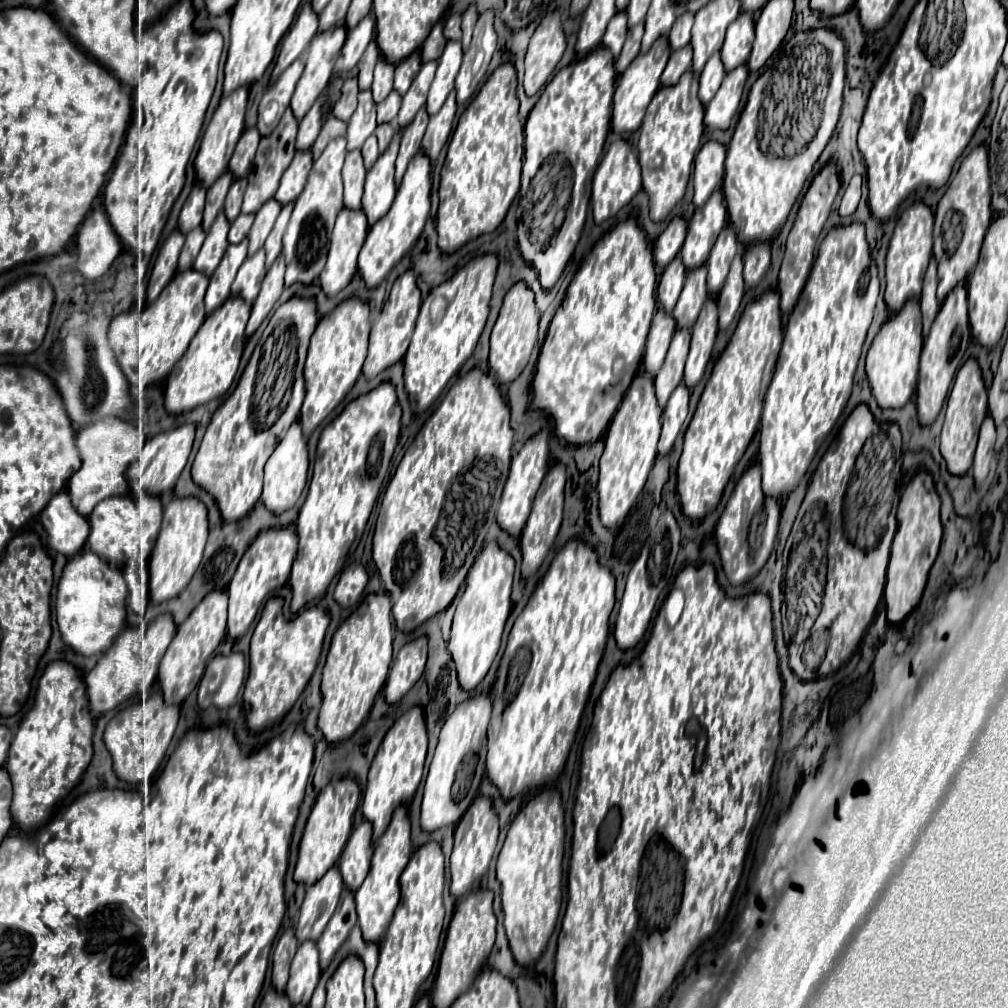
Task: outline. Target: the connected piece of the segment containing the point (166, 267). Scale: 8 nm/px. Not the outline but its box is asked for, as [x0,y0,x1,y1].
[146,232,184,304]

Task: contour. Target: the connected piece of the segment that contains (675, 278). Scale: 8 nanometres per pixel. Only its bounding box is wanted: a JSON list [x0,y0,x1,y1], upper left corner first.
[658,256,686,314]

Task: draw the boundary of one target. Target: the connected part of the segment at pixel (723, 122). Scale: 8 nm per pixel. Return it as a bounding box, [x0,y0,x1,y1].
[704,66,748,130]

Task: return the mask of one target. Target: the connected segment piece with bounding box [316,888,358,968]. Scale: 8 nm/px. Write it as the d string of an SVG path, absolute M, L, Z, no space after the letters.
M344 888L342 900L340 900L340 904L338 904L332 920L328 922L322 938L316 942L318 944L318 950L320 950L320 966L322 968L328 968L328 964L336 956L338 948L350 936L350 932L356 926L356 922L358 922L358 916L356 916L354 894L348 888Z

